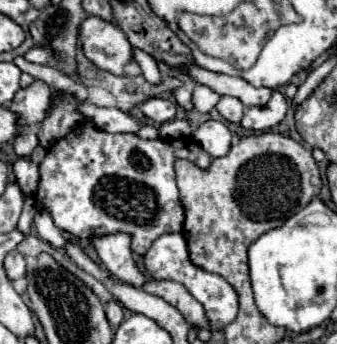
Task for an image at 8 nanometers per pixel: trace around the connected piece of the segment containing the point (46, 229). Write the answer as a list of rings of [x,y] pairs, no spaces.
[[[39,210],[35,214],[33,226],[35,226],[39,238],[43,238],[45,242],[49,242],[51,246],[55,246],[55,248],[63,248],[65,246],[63,232],[55,226],[55,222],[51,222],[51,216],[47,214],[47,210]]]

